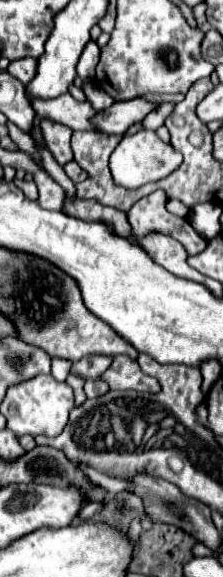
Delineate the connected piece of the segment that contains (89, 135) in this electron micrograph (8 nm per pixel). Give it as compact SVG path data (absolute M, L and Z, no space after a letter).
M74 132L72 134L72 152L74 152L74 160L88 172L88 178L80 184L76 184L76 194L82 198L94 198L106 206L118 208L122 212L128 212L134 202L136 202L136 190L126 190L118 184L114 184L109 170L110 154L114 152L114 148L118 146L118 142L122 140L122 136L106 136L100 132Z

